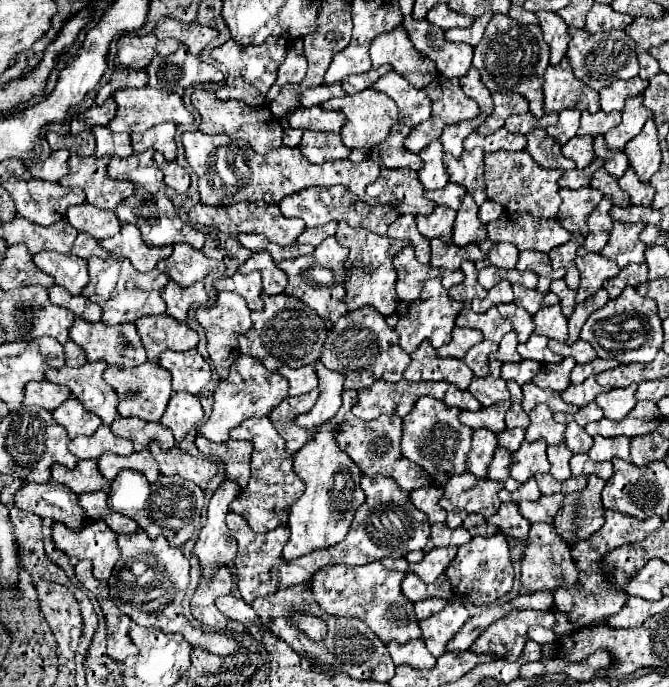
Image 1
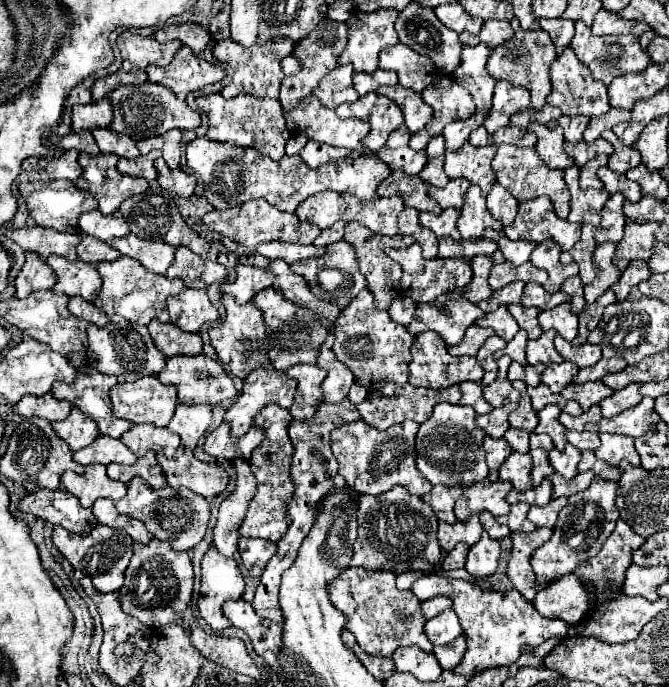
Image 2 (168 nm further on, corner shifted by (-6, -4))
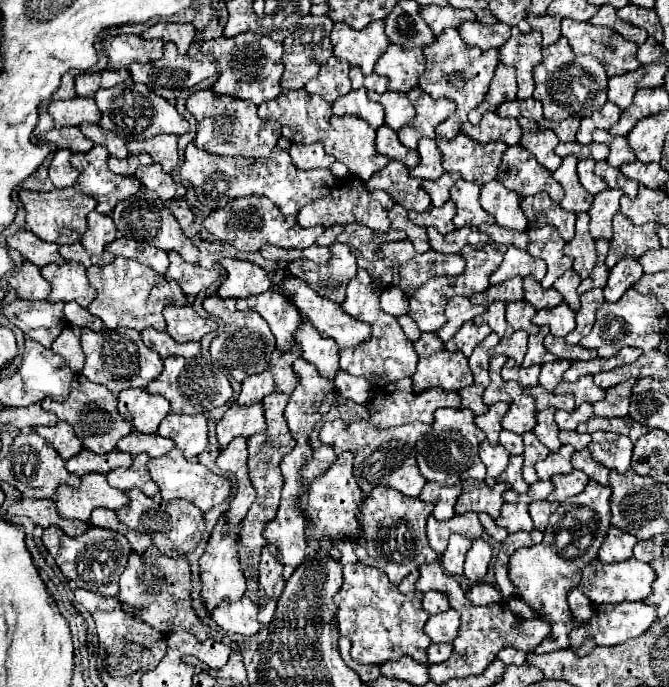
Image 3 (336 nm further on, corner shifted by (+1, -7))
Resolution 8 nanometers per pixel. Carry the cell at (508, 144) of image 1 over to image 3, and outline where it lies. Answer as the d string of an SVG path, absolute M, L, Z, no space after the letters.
M488 112L486 116L482 116L478 126L464 122L462 134L470 136L472 140L478 140L478 142L500 140L506 146L516 146L522 138L522 128L516 118L500 118L496 112Z

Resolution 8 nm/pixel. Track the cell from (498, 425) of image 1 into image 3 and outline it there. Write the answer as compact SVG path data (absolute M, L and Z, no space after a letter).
M496 402L494 406L488 408L486 414L482 416L476 416L474 418L474 424L486 432L486 438L490 444L498 444L498 432L502 430L500 422L504 418L504 414L508 412L508 404L506 402Z

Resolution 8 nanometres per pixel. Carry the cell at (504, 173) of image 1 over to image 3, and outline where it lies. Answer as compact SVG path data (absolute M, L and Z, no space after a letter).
M520 144L506 148L506 152L502 156L502 162L498 166L498 176L496 178L508 190L516 192L522 198L524 196L534 196L538 192L546 192L556 204L560 204L562 198L564 198L562 186Z

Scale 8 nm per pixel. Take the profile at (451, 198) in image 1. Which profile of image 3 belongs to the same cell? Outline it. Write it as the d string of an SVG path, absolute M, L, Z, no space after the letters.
M442 174L436 182L430 182L430 180L424 180L422 182L422 188L428 192L428 196L432 198L432 204L434 206L442 206L446 200L450 200L448 196L448 190L452 188L454 182L458 182L460 176L458 174Z

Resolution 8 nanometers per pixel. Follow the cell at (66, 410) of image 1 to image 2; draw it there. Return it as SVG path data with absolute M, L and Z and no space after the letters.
M71 409L71 415L63 421L51 423L53 431L71 447L71 451L77 451L85 445L91 445L97 439L97 425L89 421L79 409Z

